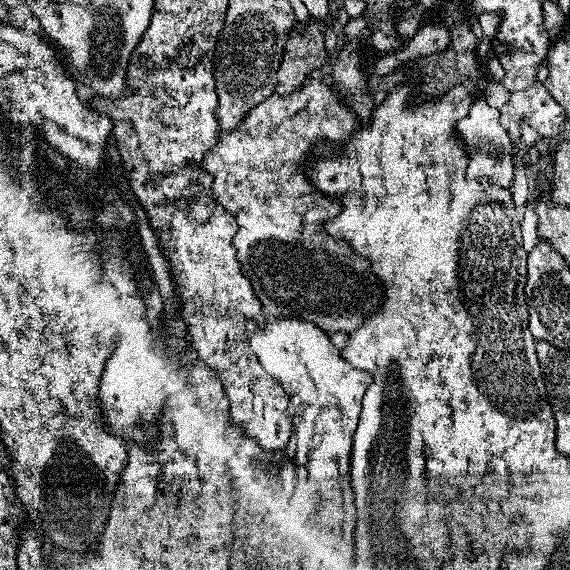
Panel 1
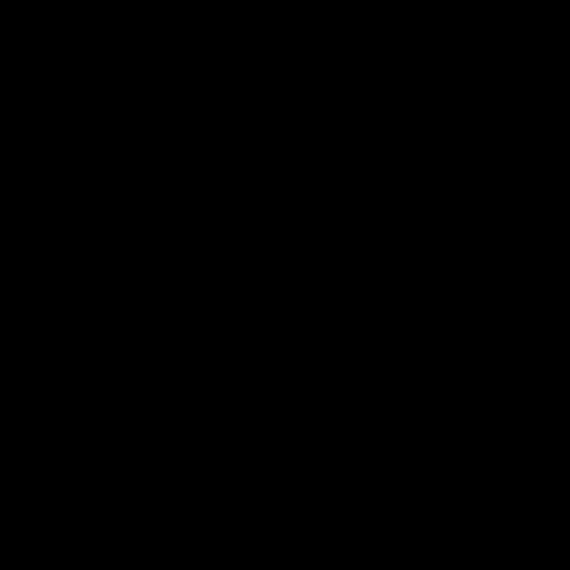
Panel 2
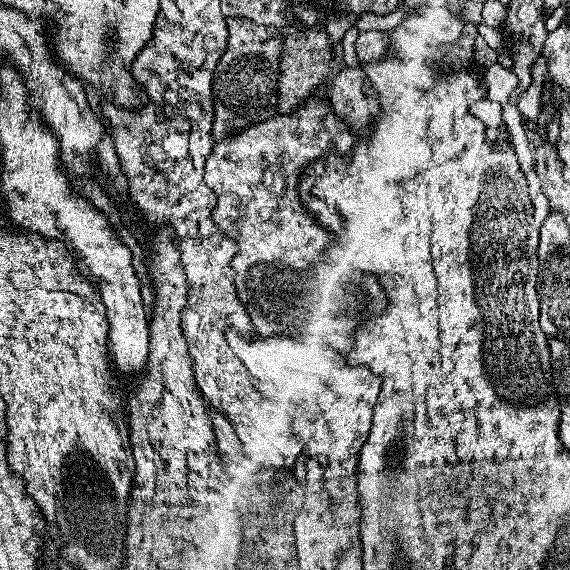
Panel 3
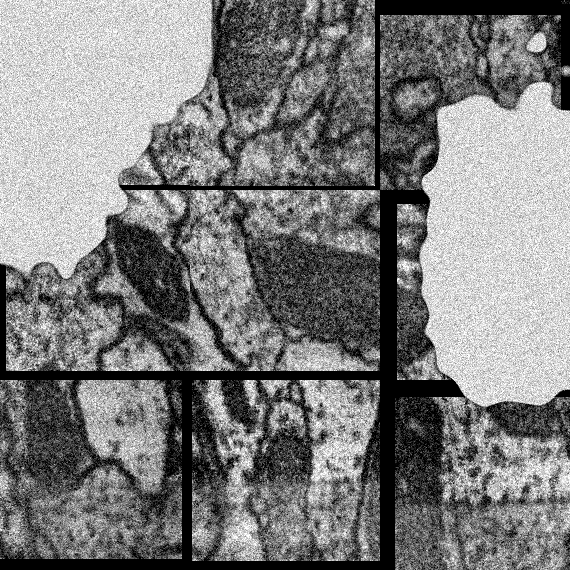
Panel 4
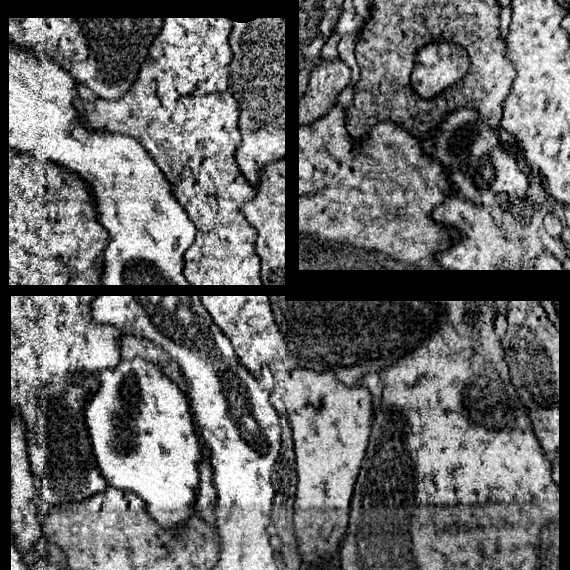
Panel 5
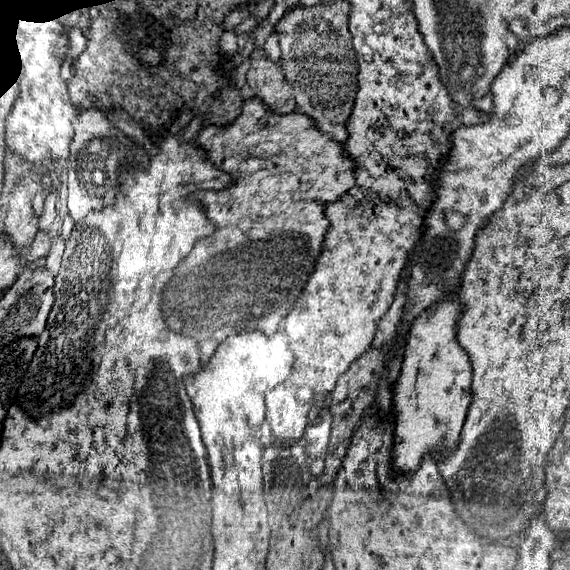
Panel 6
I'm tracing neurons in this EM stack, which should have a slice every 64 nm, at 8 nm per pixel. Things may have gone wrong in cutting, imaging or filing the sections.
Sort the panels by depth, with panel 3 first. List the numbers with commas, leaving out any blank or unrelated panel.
3, 1, 6, 4, 5

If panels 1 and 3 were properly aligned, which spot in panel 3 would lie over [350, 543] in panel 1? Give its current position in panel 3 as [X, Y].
[359, 539]

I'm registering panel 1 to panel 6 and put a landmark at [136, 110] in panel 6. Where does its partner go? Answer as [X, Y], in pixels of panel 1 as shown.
[432, 102]

